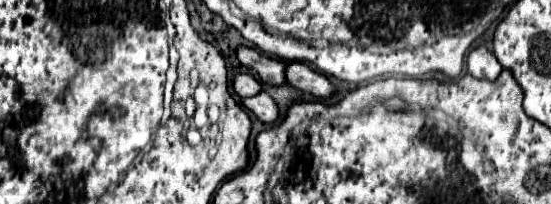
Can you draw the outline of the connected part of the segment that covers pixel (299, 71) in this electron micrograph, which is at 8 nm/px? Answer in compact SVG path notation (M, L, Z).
M288 63L286 65L286 79L292 87L296 87L304 93L310 93L314 97L328 99L334 95L334 87L326 79L326 75L312 71L304 63Z

